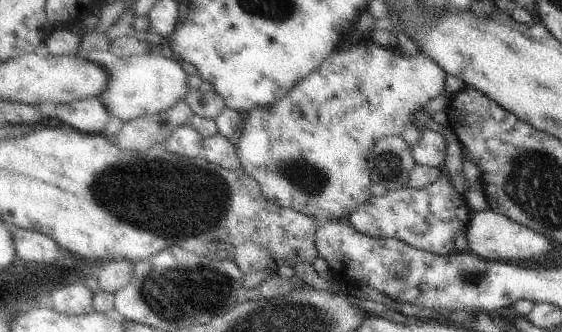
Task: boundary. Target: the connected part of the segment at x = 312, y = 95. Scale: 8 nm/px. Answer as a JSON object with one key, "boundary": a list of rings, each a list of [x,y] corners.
{"boundary":[[[371,39],[355,41],[354,44],[355,46],[351,50],[347,50],[347,52],[343,52],[343,50],[340,51],[341,54],[333,52],[329,58],[325,58],[325,62],[315,72],[311,72],[305,80],[297,82],[297,86],[293,86],[293,90],[290,90],[289,94],[286,94],[285,98],[281,98],[275,106],[267,106],[267,108],[257,106],[257,108],[253,108],[250,113],[246,114],[243,128],[235,141],[241,167],[249,176],[257,180],[262,195],[267,199],[267,202],[281,206],[281,208],[290,208],[311,218],[317,218],[318,221],[347,221],[354,210],[359,210],[361,206],[365,206],[365,203],[369,202],[369,198],[372,195],[370,190],[373,184],[371,184],[368,156],[372,153],[375,144],[381,138],[400,134],[405,130],[405,126],[413,125],[413,115],[415,112],[422,108],[425,109],[430,100],[441,96],[446,91],[446,78],[448,74],[437,62],[431,60],[429,56],[416,54],[413,57],[406,57],[399,48],[387,50],[385,47],[381,48]]]}

